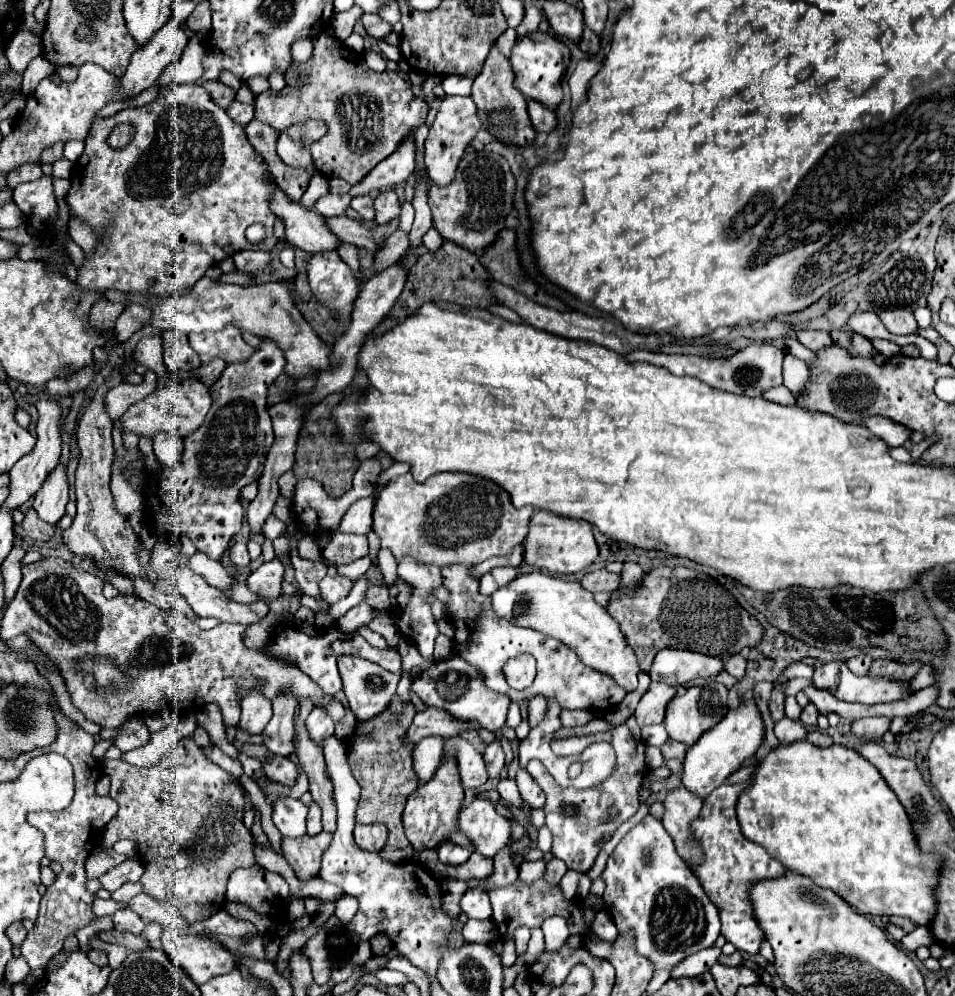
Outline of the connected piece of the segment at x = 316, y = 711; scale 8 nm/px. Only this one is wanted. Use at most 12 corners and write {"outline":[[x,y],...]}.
{"outline":[[314,707],[306,727],[318,745],[334,735],[334,721]]}

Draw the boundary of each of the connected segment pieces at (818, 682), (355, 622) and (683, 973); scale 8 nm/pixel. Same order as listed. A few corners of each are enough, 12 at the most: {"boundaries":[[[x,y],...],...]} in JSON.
{"boundaries":[[[842,661],[818,667],[812,677],[816,689],[834,689]],[[366,603],[352,607],[336,627],[352,633],[368,625],[372,607]],[[718,947],[686,957],[672,977],[696,977],[718,961]]]}

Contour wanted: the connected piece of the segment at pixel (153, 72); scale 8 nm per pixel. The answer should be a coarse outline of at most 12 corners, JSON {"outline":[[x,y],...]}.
{"outline":[[170,19],[130,57],[120,93],[152,87],[188,35]]}

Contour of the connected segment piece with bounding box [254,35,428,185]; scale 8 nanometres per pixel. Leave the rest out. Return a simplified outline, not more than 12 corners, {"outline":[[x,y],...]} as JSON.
{"outline":[[318,35],[312,81],[258,95],[278,131],[324,119],[316,169],[356,185],[426,121],[398,73]]}

